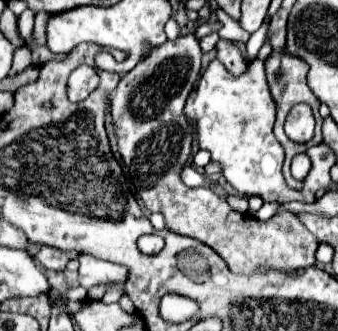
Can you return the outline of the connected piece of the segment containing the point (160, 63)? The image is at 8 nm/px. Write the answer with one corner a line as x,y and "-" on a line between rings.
185,35
175,41
165,41
163,45
155,47
143,61
139,61
139,65
135,65
119,81
115,95
111,97
117,149
123,159
123,165
127,167
127,175
135,187
137,199
141,199
143,205
151,213
161,213
165,217
167,229
171,229
173,233
193,237
193,239
213,247
235,273
251,273
255,269
267,269
267,267
281,269
281,271
283,269
293,271
297,267
313,265
319,241
315,237
311,237
311,233
305,229
305,225
301,225
301,221
295,213
281,211
267,221
249,219
249,215
231,209
227,205
227,201
219,199
209,189
191,189
181,181
181,171
191,157
191,145
193,145
193,125
183,115
183,107
199,79
201,57
203,57
203,53
199,49
195,35

